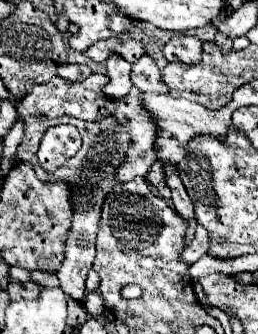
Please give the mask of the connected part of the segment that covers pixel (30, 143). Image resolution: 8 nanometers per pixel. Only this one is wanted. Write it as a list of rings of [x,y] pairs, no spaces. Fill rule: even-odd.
[[[33,115],[25,117],[23,121],[25,121],[25,137],[17,149],[17,157],[23,163],[33,165],[33,169],[41,181],[45,181],[45,183],[47,181],[63,181],[63,183],[67,183],[69,193],[71,193],[73,223],[71,223],[71,229],[69,229],[67,241],[65,241],[65,261],[63,261],[61,269],[57,271],[57,277],[59,277],[61,289],[65,293],[69,293],[77,301],[83,301],[85,279],[87,279],[87,273],[91,271],[91,265],[95,259],[95,235],[97,235],[99,219],[101,219],[101,205],[105,201],[105,195],[109,195],[111,187],[117,185],[117,179],[115,179],[117,167],[121,167],[121,159],[125,159],[125,151],[129,151],[133,141],[129,139],[129,131],[125,131],[125,127],[121,127],[121,123],[117,123],[115,115],[105,115],[105,119],[99,119],[97,123],[79,121],[75,117],[57,117],[57,119],[41,117],[41,119],[37,119]],[[61,123],[71,123],[79,129],[79,133],[83,137],[83,147],[63,167],[59,167],[55,173],[49,175],[37,165],[35,153],[37,153],[37,147],[39,147],[39,141],[41,141],[45,129],[51,125],[61,125]]]

